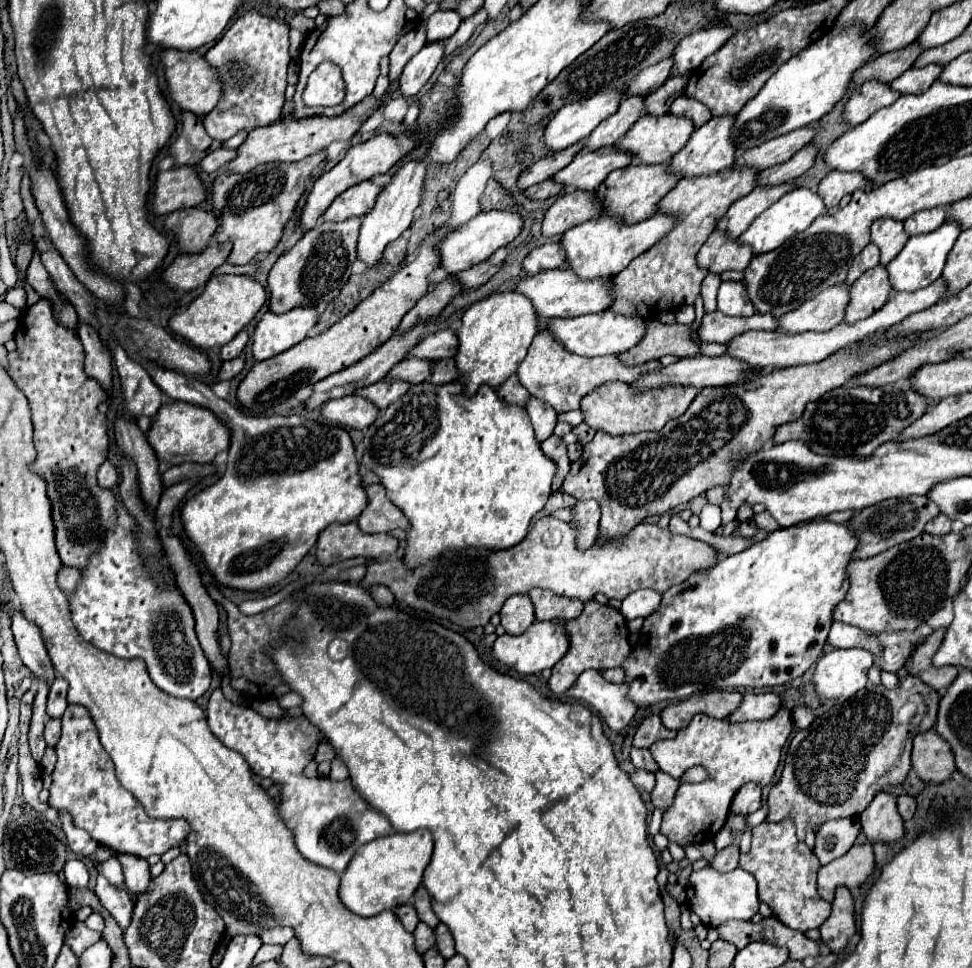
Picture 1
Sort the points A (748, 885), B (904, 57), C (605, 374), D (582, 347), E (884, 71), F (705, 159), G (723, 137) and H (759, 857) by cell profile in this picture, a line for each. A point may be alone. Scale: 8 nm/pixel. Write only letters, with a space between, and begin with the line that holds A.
A
B E
C
D
F G
H

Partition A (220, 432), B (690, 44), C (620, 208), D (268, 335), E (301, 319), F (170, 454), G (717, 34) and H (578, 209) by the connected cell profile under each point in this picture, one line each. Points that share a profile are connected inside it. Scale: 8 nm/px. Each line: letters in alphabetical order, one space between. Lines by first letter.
A F
B G
C
D E
H

